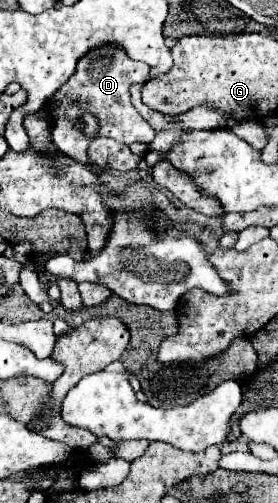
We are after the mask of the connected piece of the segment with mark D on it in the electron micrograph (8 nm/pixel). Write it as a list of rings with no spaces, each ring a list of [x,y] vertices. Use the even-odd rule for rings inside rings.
[[[107,45],[107,47],[99,47],[99,49],[93,49],[91,53],[87,53],[77,63],[75,75],[45,103],[45,109],[51,117],[51,141],[53,141],[53,145],[61,153],[85,163],[97,175],[101,175],[103,169],[89,163],[89,159],[87,159],[87,145],[95,135],[111,137],[111,139],[125,143],[125,145],[135,143],[135,141],[149,145],[155,137],[155,131],[135,111],[135,107],[131,105],[131,99],[129,99],[129,87],[133,83],[145,83],[147,79],[149,79],[147,65],[141,61],[129,59],[125,55],[125,51],[119,47]],[[85,111],[93,113],[99,119],[101,127],[95,135],[85,135],[83,131],[75,129],[75,123],[79,121],[81,113],[85,113]]]

